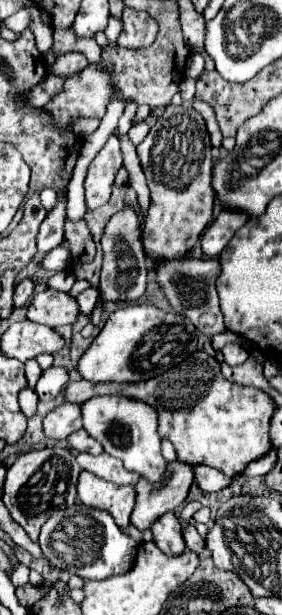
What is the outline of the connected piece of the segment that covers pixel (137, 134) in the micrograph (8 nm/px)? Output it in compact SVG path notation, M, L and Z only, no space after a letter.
M140 122L140 124L136 124L136 126L130 128L128 136L130 136L132 144L136 146L136 144L140 144L146 138L146 132L150 132L150 124L148 122Z

